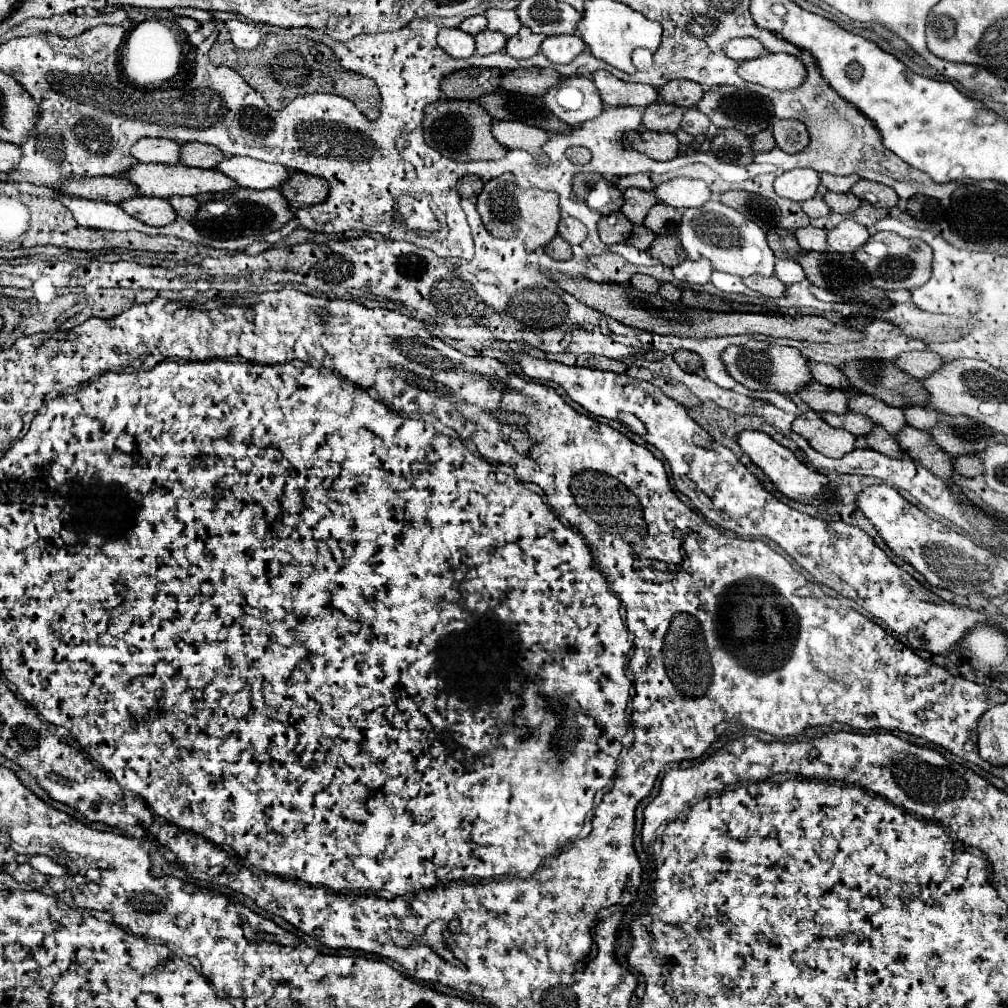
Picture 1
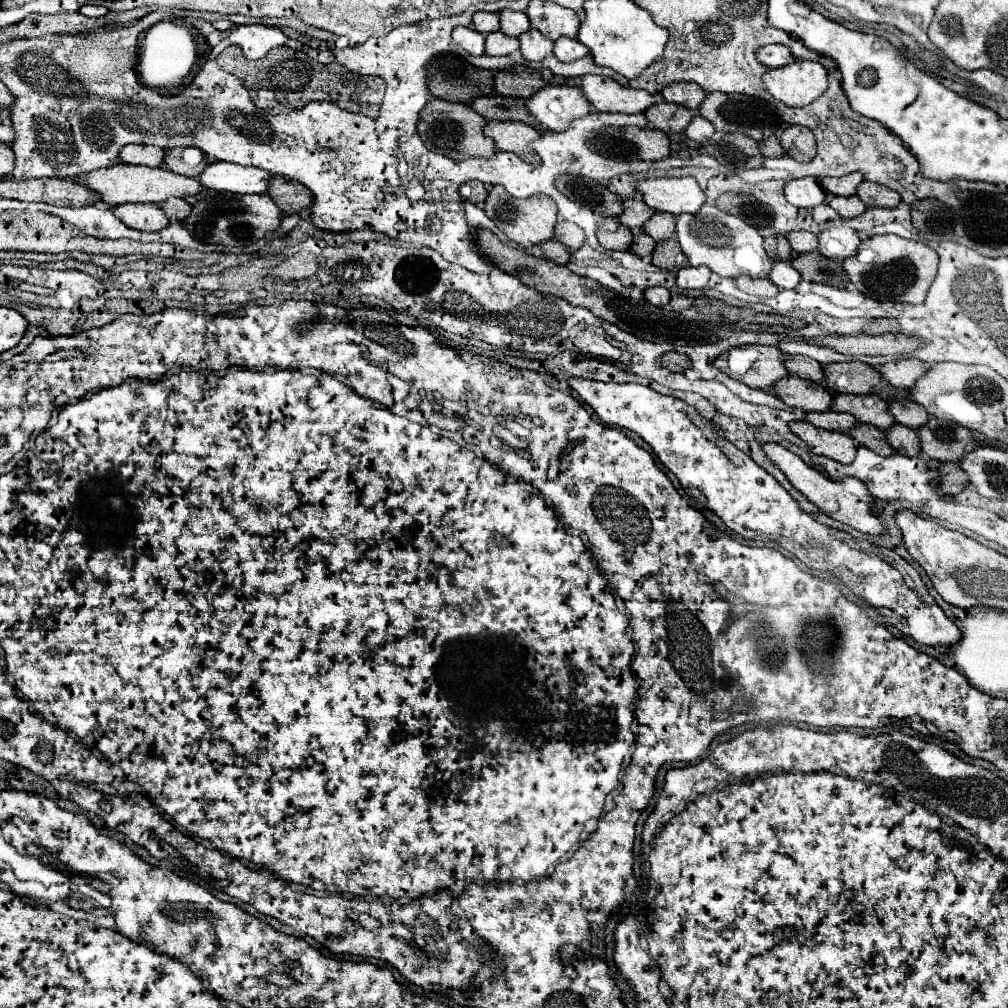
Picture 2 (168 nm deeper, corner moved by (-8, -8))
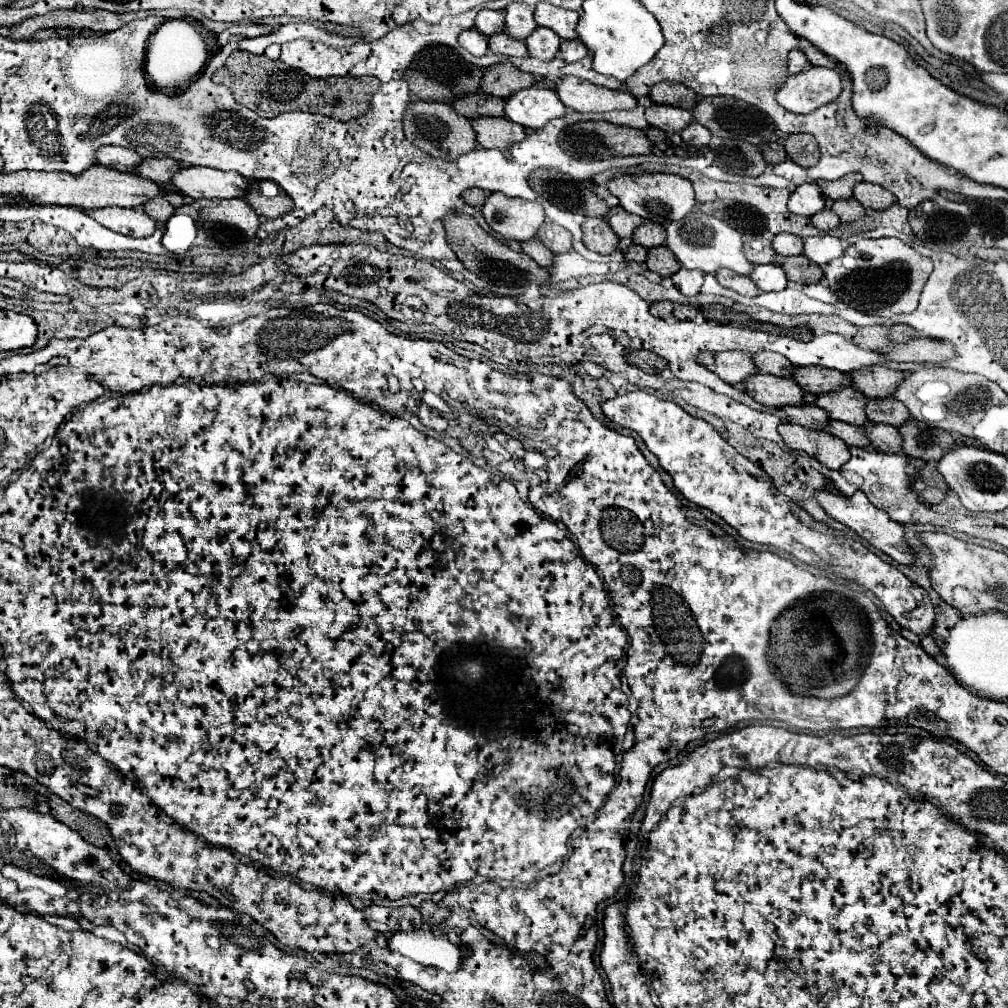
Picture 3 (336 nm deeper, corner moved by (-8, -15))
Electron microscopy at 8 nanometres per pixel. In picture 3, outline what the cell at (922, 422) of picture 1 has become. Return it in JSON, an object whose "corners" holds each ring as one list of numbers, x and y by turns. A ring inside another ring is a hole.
{"corners":[[893,396,889,398,871,398,867,402,867,418,871,422,883,422,889,426,903,426,907,424,907,420,911,420,911,414,907,412,907,406,903,406,899,400,895,400]]}

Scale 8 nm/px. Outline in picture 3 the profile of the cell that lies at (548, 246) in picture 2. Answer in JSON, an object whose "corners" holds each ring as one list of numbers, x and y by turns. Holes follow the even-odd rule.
{"corners":[[533,238,529,242,521,242,521,250,527,256,531,256,539,266,551,268,551,264,553,264,553,252,539,238]]}

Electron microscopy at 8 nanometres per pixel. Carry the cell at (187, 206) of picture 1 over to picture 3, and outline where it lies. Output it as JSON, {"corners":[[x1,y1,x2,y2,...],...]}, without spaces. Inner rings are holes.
{"corners":[[159,196,159,198,153,198,149,200,143,210,155,220,155,222,167,222,173,214,175,214,175,208,165,200,165,196]]}

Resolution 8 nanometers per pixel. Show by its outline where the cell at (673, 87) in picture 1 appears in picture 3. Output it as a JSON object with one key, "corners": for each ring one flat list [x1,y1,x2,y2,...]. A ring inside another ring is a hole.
{"corners":[[675,82,655,84,651,88,649,98,657,104,669,104,669,106,687,108,687,110,691,110,697,104,697,94,691,88,687,88,683,84,675,84]]}

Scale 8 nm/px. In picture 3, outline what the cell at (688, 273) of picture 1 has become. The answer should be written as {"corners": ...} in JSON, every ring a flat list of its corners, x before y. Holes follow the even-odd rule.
{"corners":[[681,268,677,274,671,276,671,280,675,282,675,286,685,296,697,296,701,292,703,278,705,278,703,272,699,272,699,270,687,270,687,268]]}

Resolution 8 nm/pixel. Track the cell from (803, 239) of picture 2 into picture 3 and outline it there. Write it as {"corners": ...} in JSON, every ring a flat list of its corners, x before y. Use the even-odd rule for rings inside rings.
{"corners":[[777,234,773,238,773,248,779,256,797,256,803,254,803,240,795,234]]}

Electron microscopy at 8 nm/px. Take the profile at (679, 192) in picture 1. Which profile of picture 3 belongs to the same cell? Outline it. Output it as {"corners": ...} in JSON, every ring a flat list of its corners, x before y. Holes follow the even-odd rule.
{"corners":[[653,172,653,174,639,174,639,176,619,176,609,180,607,186,611,194,619,198,621,206,627,212,637,214,651,222,659,222,663,226,667,226,673,220,683,220,695,208,695,192,691,182,675,174]]}

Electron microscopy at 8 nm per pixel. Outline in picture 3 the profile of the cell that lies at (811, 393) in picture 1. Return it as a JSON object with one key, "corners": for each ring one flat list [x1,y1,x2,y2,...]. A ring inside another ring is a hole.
{"corners":[[755,374,745,380,745,392,753,396,755,402,771,408,801,406,805,404,805,392,799,390,795,380,779,378,771,374]]}

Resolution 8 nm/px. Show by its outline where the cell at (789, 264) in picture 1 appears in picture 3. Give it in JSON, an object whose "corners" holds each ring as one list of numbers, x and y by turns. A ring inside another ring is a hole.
{"corners":[[777,262,755,266,755,270,753,270,753,274,749,278,763,292,779,292,779,290,787,288,787,282,789,282,783,268]]}

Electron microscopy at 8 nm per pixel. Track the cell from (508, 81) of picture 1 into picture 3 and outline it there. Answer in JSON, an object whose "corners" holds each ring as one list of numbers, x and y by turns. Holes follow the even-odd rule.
{"corners":[[501,62,501,64,495,64,487,70,483,70,481,90,491,96,509,98,515,92,519,92,523,88,531,88,535,84,537,84,537,80,533,74,517,70,511,62]]}

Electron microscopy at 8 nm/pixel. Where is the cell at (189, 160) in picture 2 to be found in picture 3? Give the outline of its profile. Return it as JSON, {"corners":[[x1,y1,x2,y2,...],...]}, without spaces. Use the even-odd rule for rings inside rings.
{"corners":[[147,158,135,172,143,178,155,180,157,184,169,184,171,176,175,176,175,172,179,172,179,168,181,168,179,162,171,160,171,158]]}

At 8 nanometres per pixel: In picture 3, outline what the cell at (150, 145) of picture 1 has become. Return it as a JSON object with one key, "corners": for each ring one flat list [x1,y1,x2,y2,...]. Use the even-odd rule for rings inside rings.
{"corners":[[103,146,97,152,97,162,107,166,107,168,115,168,119,172,133,172,143,158,129,148,121,148,121,146]]}

